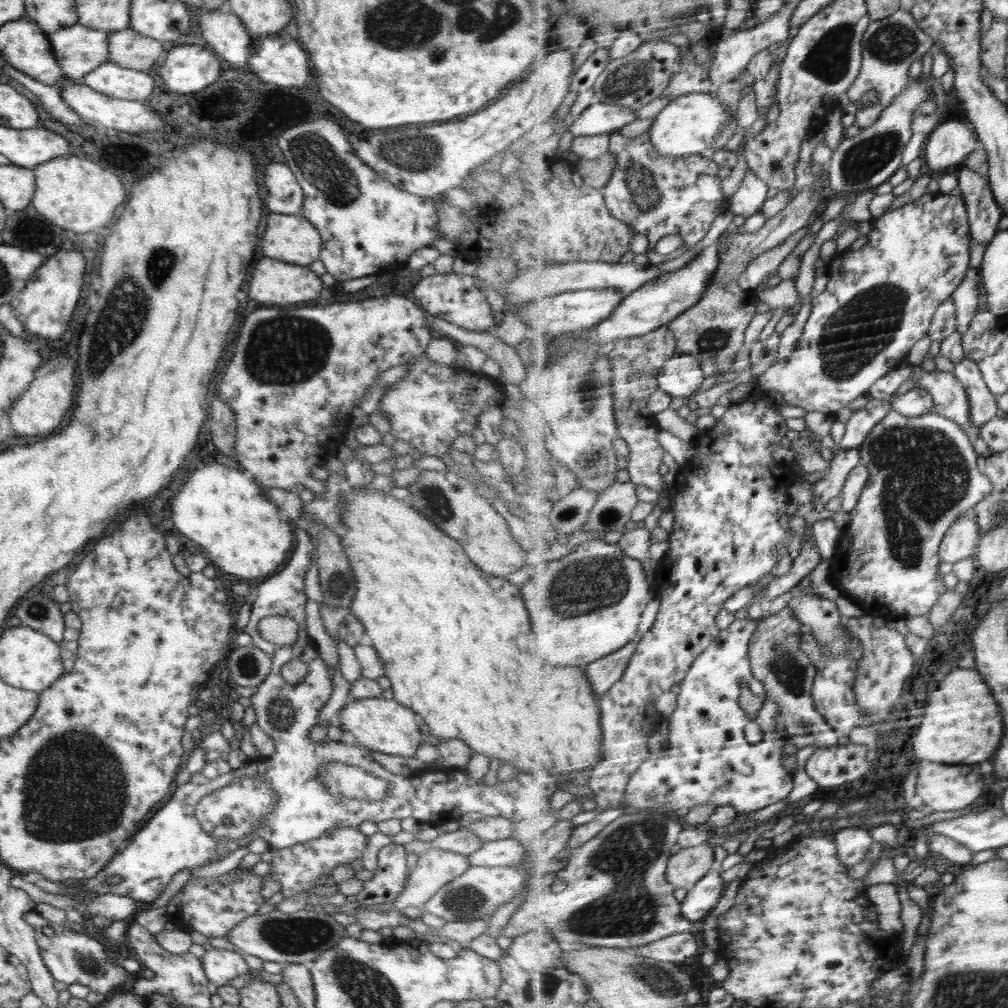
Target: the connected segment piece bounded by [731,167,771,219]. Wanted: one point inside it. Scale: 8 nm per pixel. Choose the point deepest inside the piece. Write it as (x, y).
(752, 195)

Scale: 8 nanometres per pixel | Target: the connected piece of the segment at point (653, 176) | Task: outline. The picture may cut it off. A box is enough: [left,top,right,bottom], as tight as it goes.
[603,132,727,265]

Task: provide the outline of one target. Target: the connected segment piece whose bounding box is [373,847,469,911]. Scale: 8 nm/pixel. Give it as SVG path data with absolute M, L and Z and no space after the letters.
M436 847L418 856L416 867L410 872L408 884L391 905L374 905L376 911L403 911L408 907L421 908L439 888L464 874L469 867L468 856Z

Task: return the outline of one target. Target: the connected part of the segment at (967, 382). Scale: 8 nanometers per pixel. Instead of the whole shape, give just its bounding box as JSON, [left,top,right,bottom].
[955,358,998,426]

